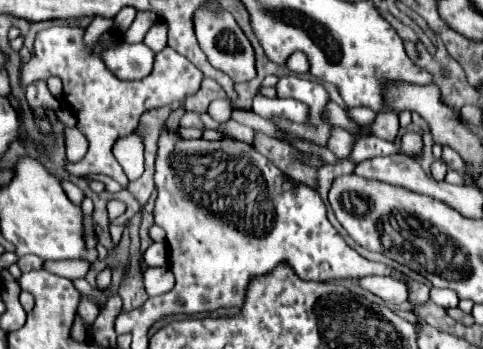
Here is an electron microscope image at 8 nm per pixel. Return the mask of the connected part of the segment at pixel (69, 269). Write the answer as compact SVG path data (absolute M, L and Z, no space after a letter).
M48 260L46 262L46 270L52 272L52 274L60 274L68 280L74 280L74 278L84 278L89 271L91 264L84 260L58 260L58 262L52 262Z

